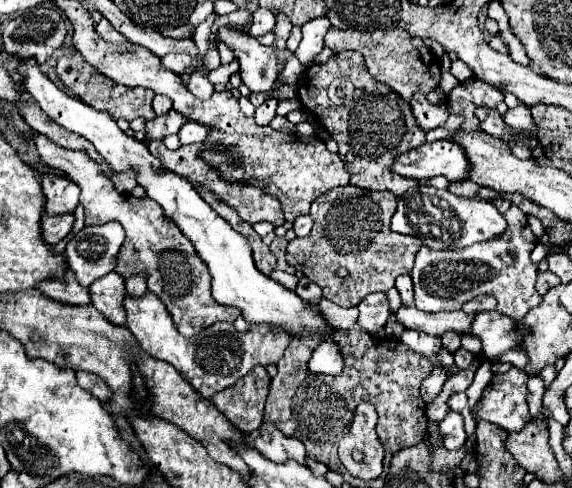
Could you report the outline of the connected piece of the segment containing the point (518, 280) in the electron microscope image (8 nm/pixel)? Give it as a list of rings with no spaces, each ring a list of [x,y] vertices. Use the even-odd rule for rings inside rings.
[[[511,204],[503,218],[507,220],[509,228],[505,236],[497,236],[497,240],[485,240],[461,250],[435,252],[427,246],[419,248],[411,270],[417,308],[425,312],[453,312],[461,310],[465,302],[481,296],[483,292],[495,292],[497,310],[519,322],[531,308],[541,304],[543,298],[535,290],[537,264],[531,262],[531,252],[537,238],[527,226],[527,216],[515,204]]]

